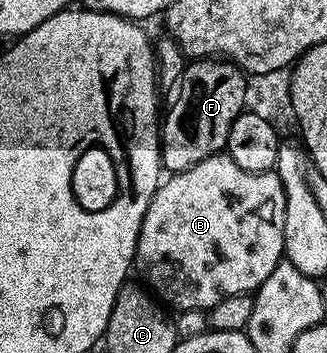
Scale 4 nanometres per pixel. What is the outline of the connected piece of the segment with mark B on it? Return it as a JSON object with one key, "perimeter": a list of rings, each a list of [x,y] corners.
{"perimeter":[[[218,154],[211,158],[203,158],[195,166],[191,166],[182,172],[174,172],[168,178],[162,179],[157,185],[157,192],[151,198],[151,206],[147,206],[147,214],[143,214],[143,222],[137,239],[137,255],[135,257],[135,272],[142,276],[151,289],[152,295],[162,305],[170,304],[173,310],[191,310],[200,308],[208,310],[213,308],[223,298],[243,296],[256,292],[257,287],[267,282],[267,274],[275,270],[275,266],[284,257],[285,243],[283,242],[283,210],[285,209],[285,195],[283,194],[283,182],[277,177],[276,171],[252,172],[235,166],[235,162],[227,154]]]}

